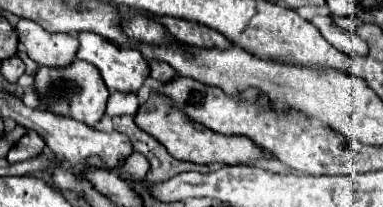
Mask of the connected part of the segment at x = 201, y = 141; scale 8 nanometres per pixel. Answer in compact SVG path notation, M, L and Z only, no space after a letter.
M156 91L150 93L148 101L144 101L138 107L138 111L134 115L134 121L148 135L154 135L154 139L158 139L180 161L192 161L192 163L198 163L198 165L210 165L210 163L236 165L236 163L246 163L250 159L260 159L260 157L272 159L272 157L264 155L264 151L258 149L250 139L226 137L226 135L210 131L208 127L202 127L200 123L194 123L192 119L182 115L182 111L178 111L178 107L174 107L170 103L170 97L166 97L162 93L156 93Z

